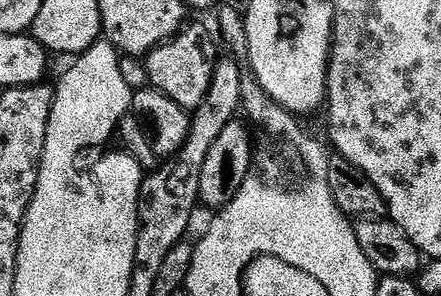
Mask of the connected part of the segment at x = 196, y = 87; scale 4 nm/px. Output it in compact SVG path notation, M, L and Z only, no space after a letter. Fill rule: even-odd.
M188 23L175 37L151 49L146 55L144 65L151 88L162 91L162 95L169 99L174 99L178 107L191 111L200 106L202 99L206 99L206 91L210 91L210 81L214 79L217 60L216 45L212 42L207 27Z

